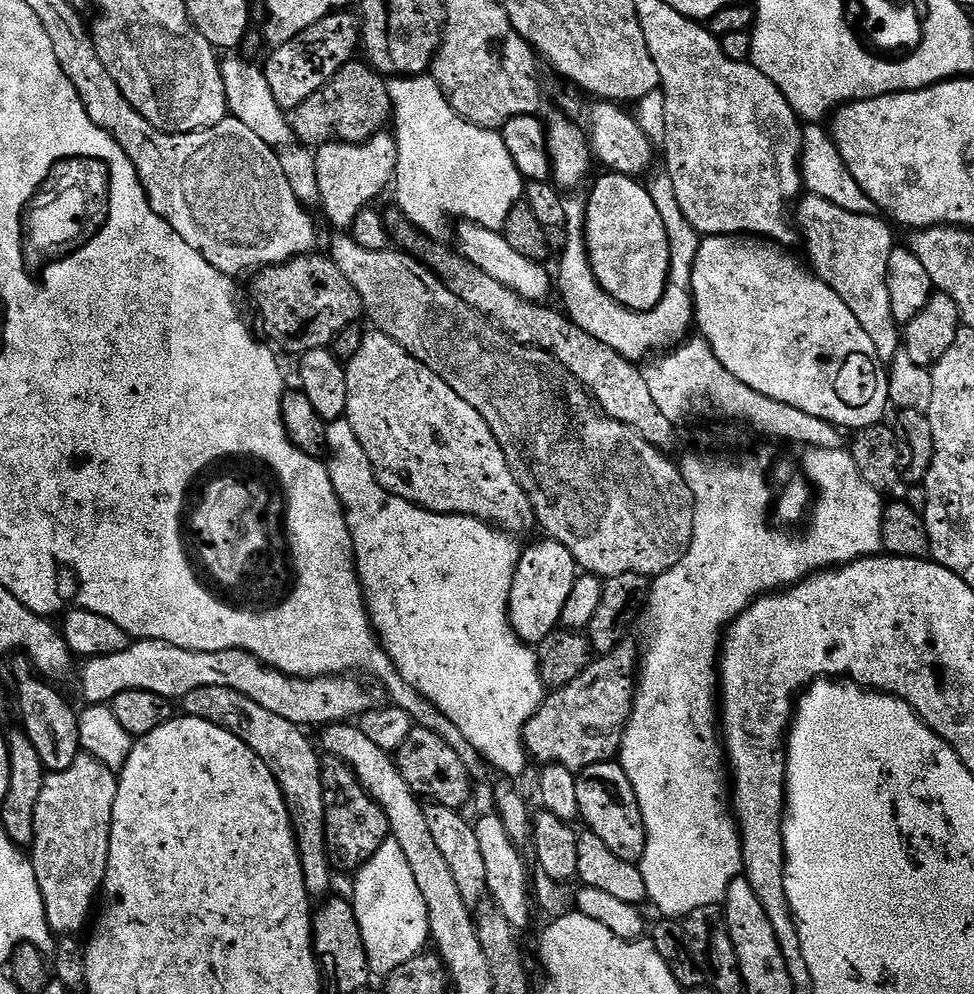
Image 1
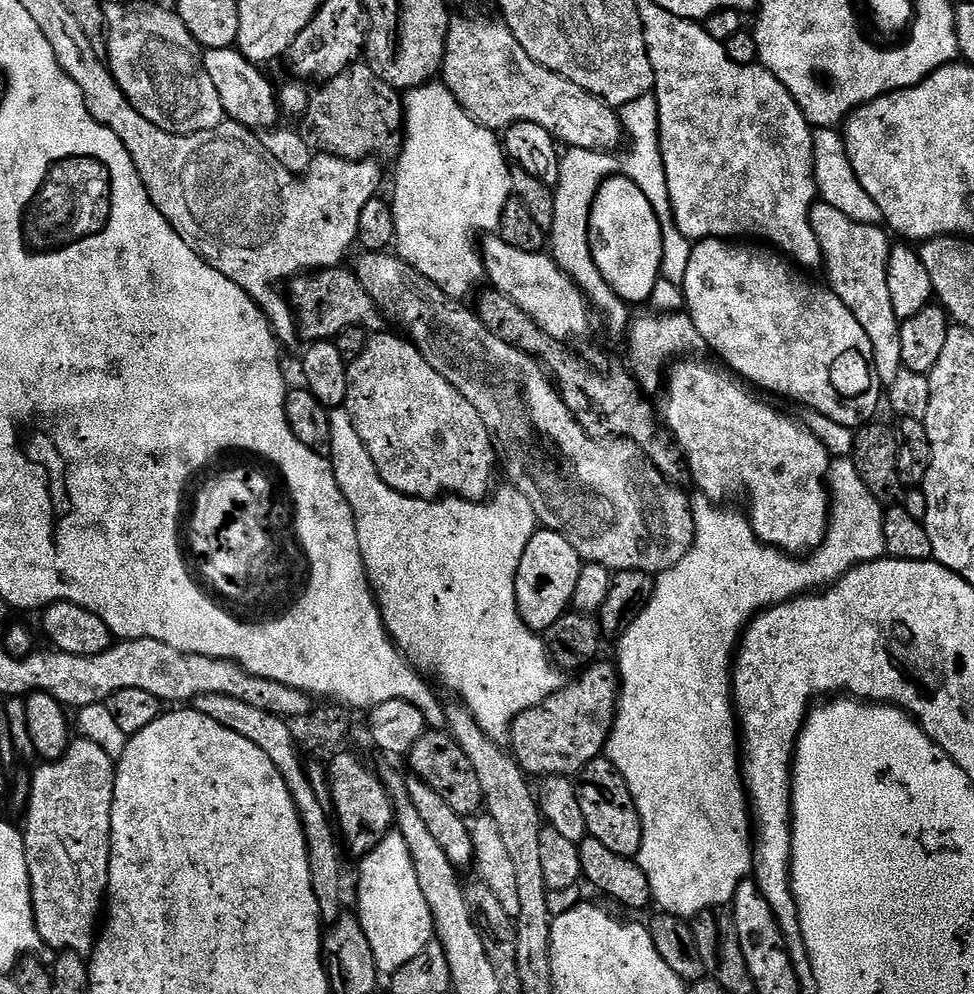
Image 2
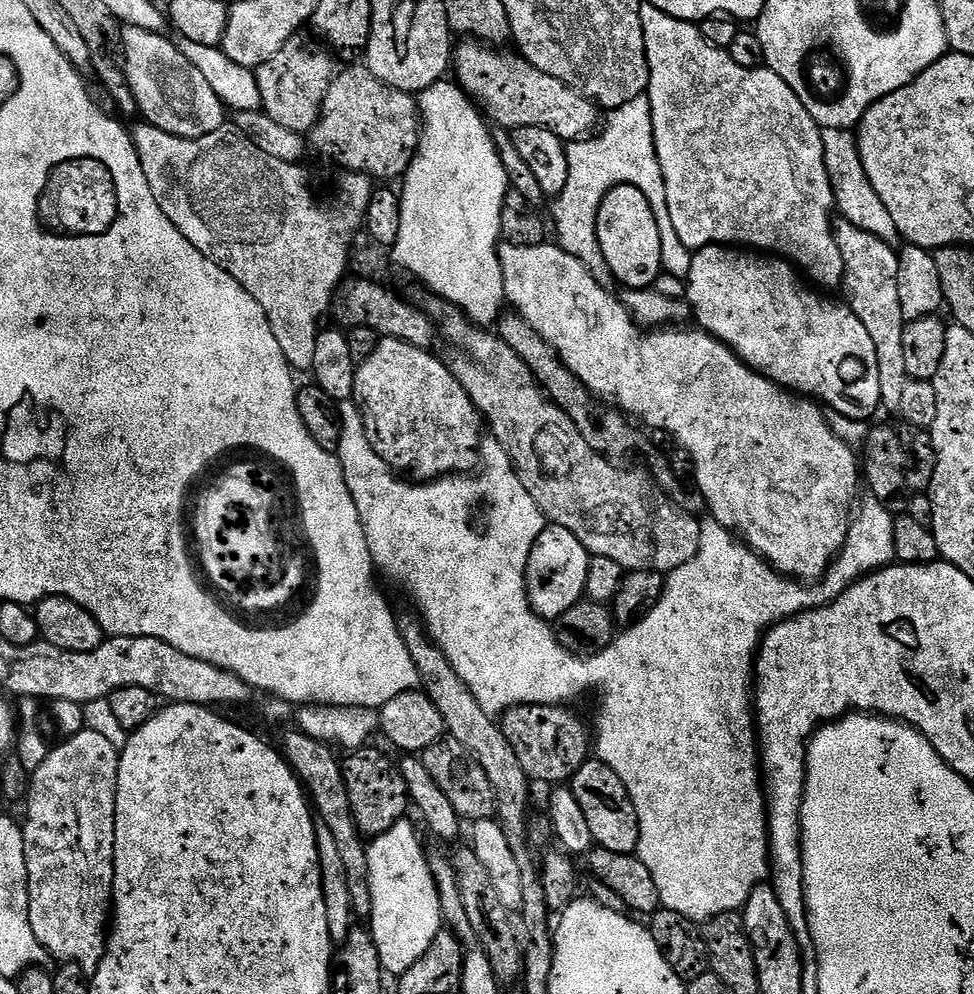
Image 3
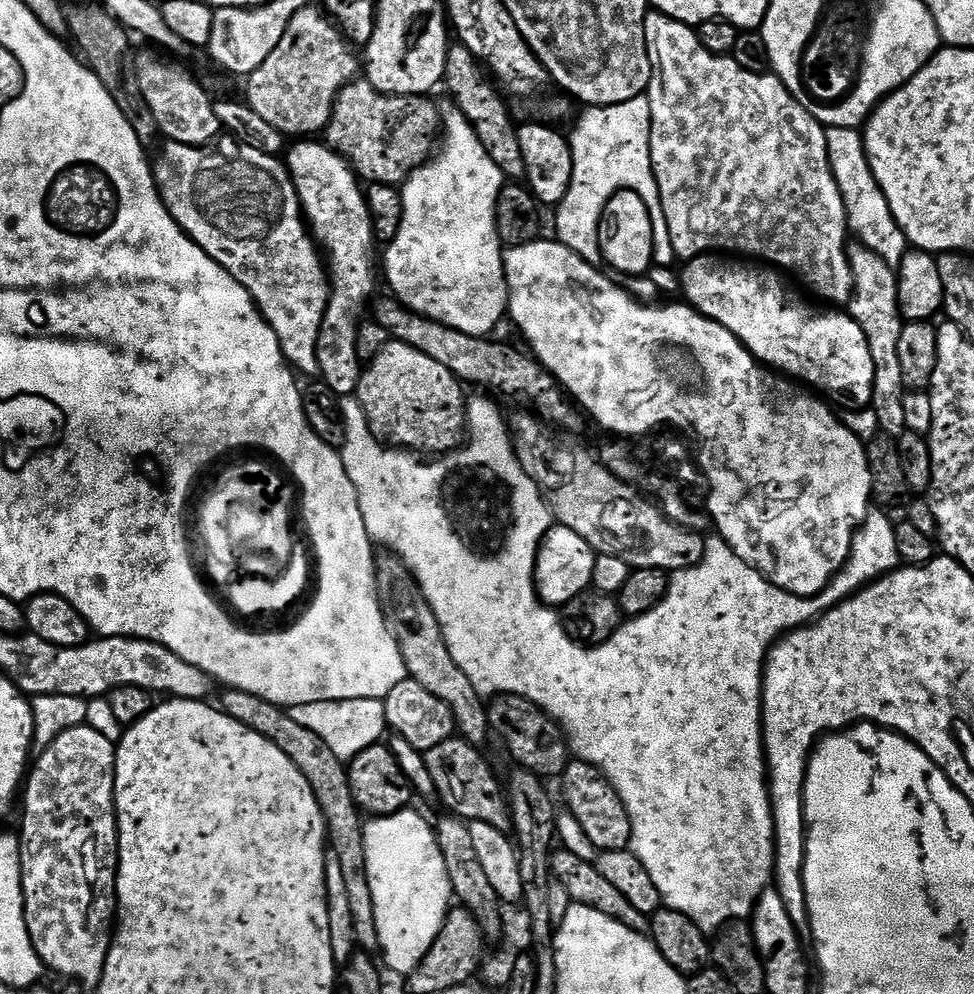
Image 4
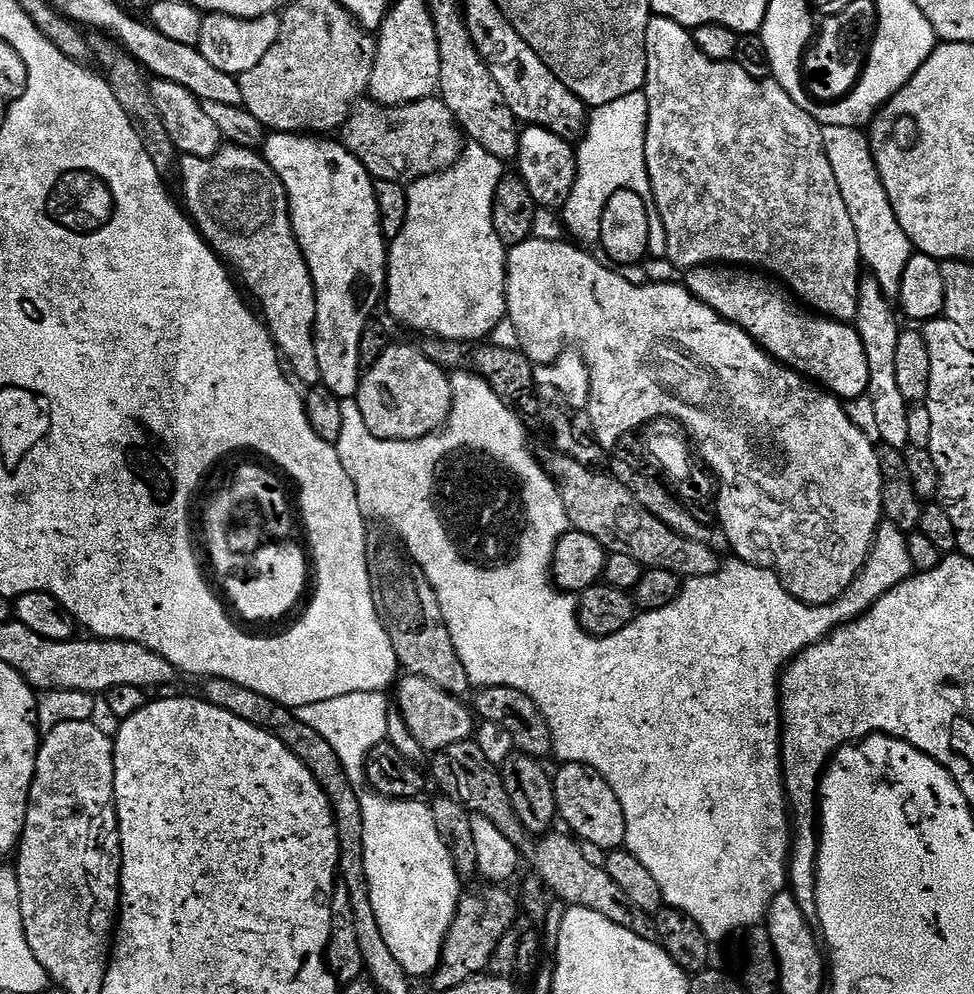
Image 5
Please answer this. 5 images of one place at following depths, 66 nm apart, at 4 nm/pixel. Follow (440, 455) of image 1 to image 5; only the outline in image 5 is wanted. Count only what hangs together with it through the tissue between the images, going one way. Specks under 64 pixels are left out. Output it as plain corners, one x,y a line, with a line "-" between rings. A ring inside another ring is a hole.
393,343
382,358
361,375
360,389
354,399
358,410
362,410
366,426
370,426
370,434
379,440
417,440
444,427
452,409
452,382
449,373
424,355
419,347
407,348
404,344

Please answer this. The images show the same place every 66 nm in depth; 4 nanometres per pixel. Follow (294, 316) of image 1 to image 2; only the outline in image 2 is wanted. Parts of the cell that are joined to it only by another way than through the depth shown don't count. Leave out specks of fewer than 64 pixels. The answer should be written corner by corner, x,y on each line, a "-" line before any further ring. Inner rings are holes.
347,267
325,268
317,270
311,274
301,274
291,281
292,296
290,292
290,303
298,317
299,323
302,325
302,332
309,336
309,341
332,340
340,335
347,328
355,328
357,326
368,329
369,333
380,334
385,331
386,317
381,312
380,307
372,300
371,294
366,290
366,286
362,286
362,282
356,277
355,271
349,270

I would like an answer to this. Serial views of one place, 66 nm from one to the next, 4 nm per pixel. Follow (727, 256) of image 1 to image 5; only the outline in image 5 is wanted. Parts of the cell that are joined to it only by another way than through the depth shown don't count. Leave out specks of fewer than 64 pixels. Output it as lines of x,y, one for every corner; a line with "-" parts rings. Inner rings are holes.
701,266
687,269
685,276
688,277
683,277
682,283
689,292
724,320
750,334
752,340
785,368
794,369
844,402
867,393
870,366
866,362
862,338
851,323
813,314
789,298
771,275
756,270
741,270
736,266

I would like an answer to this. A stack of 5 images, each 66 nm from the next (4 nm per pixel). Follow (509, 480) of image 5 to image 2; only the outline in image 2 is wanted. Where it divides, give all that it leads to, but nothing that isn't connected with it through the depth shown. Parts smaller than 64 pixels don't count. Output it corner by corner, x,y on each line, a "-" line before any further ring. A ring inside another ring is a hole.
336,410
331,413
331,422
332,443
330,445
330,459
332,461
332,469
336,475
338,486
354,514
354,522
358,530
358,546
362,554
364,569
368,575
368,583
371,584
372,595
376,597
376,602
380,606
380,616
384,619
384,626
388,629
389,636
392,637
396,647
404,653
405,657
417,669
423,670
425,673
433,672
446,687
460,692
461,697
459,696
459,699
464,707
470,710
470,714
474,714
478,726
482,726
482,730
486,730
486,734
491,740
497,742
507,741
516,715
526,711
528,708
538,706
543,700
550,698
550,694
554,694
562,686
562,679
560,680
560,676
562,676
561,669
553,664
547,643
537,633
530,631
526,626
526,622
522,622
520,611
516,605
516,575
518,574
518,566
522,562
522,554
526,550
530,538
538,530
534,506
514,486
508,486
508,488
497,487
491,493
490,498
485,499
483,502
478,500
461,500
459,498
420,500
416,496
402,494
398,490
391,488
378,474
378,470
368,453
368,447
362,442
362,438
358,436
358,430
354,426
352,415
347,410
-
840,458
831,465
830,492
834,497
834,503
830,508
828,537
807,558
797,558
795,555
781,552
779,548
770,548
762,543
754,534
752,522
743,511
731,512
728,508
715,508
712,505
715,503
711,499
700,498
700,501
697,499
692,506
694,526
696,527
692,549
688,551
686,558
682,558
682,562
678,562
678,566
656,576
655,596
652,596
650,602
645,604
643,612
632,623
630,630
626,630
623,636
619,637
620,695
616,705
616,720
612,723
612,733
608,739
606,756
622,774
622,778
636,803
636,809
642,822
642,846
640,847
638,863
650,882
652,898
657,909
675,916
695,918
697,914
707,908
722,908
731,905
738,886
743,880
749,879
754,868
754,820
750,815
750,797
746,791
742,771
742,748
738,743
738,713
732,687
734,657
744,635
744,629
748,627
752,617
763,612
764,609
773,608
775,604
784,604
788,600
795,600
798,596
823,590
842,579
851,568
857,568
859,564
868,564
870,561
881,559
885,555
885,509
882,507
881,501
875,500
870,494
870,490
862,482
862,478
851,459

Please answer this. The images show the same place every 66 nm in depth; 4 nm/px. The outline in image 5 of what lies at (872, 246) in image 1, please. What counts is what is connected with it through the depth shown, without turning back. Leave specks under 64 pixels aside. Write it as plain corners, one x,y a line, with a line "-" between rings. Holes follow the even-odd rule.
871,274
865,275
863,279
860,281
860,293
858,294
858,310
856,311
856,319
854,321
854,327
856,329
856,333
860,335
862,338
862,346
866,350
866,362
870,366
870,378
868,379
868,390
866,395
868,396
870,403
872,406
874,406
875,411
875,420
878,425
878,434
880,435
880,444
885,444
886,446
894,446
895,448
899,448
901,450
909,447
908,439
910,438
910,420
908,418
908,410
909,410
909,403
907,400
904,400
902,398
902,394
898,391
898,381
894,379
894,361
896,352
898,351
898,338
900,337
901,331
902,331
902,325
899,324
898,321
896,321
897,313
894,311
892,313
892,308
890,305
889,297
885,296
884,291
882,290
882,286
878,286
878,282
874,277
872,277

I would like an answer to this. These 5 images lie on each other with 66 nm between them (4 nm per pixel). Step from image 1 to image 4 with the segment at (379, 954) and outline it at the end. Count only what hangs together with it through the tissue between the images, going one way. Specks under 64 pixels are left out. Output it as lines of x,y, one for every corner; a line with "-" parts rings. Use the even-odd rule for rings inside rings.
412,811
378,816
369,819
364,826
366,874
370,878
370,898
374,898
374,926
378,926
378,942
385,964
383,967
397,972
400,978
407,978
426,958
430,946
434,946
434,938
438,938
448,919
454,900
450,878
446,874
446,862
442,862
442,850
436,841
435,827

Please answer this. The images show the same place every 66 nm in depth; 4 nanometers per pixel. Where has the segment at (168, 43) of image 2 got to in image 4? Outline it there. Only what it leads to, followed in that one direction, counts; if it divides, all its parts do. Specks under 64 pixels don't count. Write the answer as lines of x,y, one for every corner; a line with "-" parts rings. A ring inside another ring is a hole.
137,55
135,62
142,98
154,114
154,122
161,137
168,136
164,138
173,144
189,144
199,148
213,143
221,135
213,97
208,97
207,90
186,69
167,64
156,56

